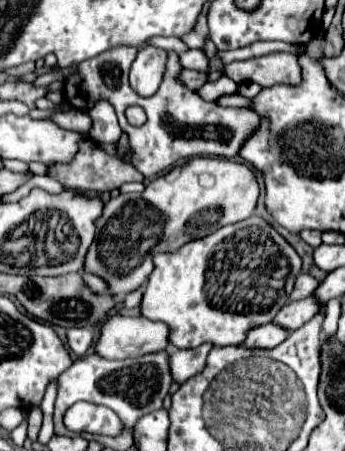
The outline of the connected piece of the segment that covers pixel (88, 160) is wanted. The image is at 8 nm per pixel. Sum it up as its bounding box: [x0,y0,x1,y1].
[48,142,144,194]

